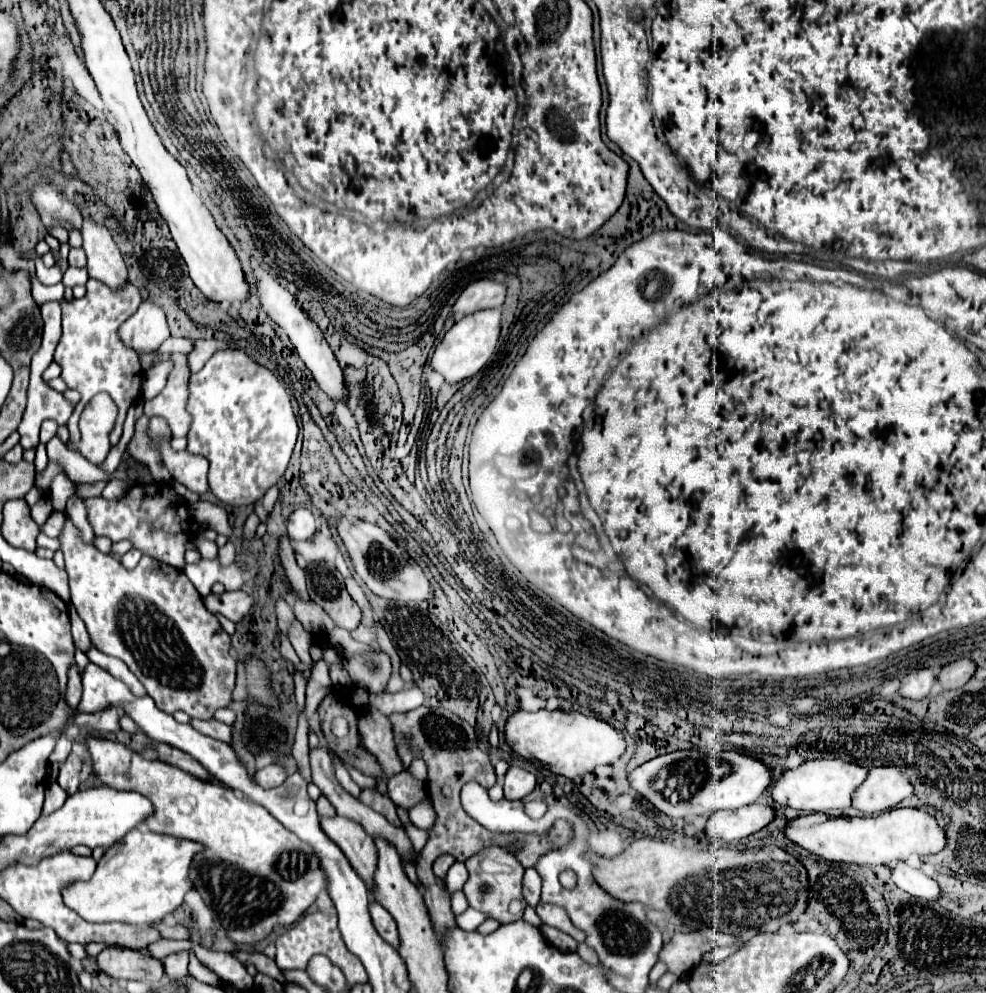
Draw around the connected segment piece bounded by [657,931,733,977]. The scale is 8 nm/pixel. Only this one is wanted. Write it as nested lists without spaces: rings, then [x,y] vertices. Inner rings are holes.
[[[695,931],[695,933],[677,933],[671,937],[669,943],[665,943],[657,955],[659,961],[667,965],[667,969],[683,977],[695,963],[701,961],[701,957],[715,949],[733,943],[731,935],[719,933],[719,931]],[[709,943],[709,947],[707,947]]]

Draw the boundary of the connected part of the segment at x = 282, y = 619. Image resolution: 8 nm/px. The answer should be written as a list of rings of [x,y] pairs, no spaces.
[[[279,597],[279,599],[277,599],[277,619],[279,619],[279,629],[281,629],[283,633],[287,633],[289,623],[295,619],[295,615],[293,615],[291,607],[287,605],[287,601],[285,601],[283,597]]]

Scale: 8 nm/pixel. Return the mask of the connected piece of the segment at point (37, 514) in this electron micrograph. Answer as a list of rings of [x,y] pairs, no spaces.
[[[49,497],[39,499],[39,501],[31,507],[31,515],[33,515],[33,519],[35,519],[39,525],[45,523],[45,519],[51,515],[51,511],[53,511],[53,505],[51,505],[51,499],[49,499]]]

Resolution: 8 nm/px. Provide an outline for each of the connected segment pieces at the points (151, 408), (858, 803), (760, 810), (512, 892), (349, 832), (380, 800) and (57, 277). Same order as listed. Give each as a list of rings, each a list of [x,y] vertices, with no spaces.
[[[171,353],[173,369],[167,377],[165,389],[145,403],[145,415],[147,417],[163,417],[169,427],[173,437],[185,437],[189,431],[189,419],[191,415],[187,413],[187,399],[189,399],[189,363],[187,355],[183,353]]]
[[[877,767],[853,791],[851,807],[865,815],[879,815],[895,809],[909,795],[913,795],[913,787],[907,777],[893,767]]]
[[[751,803],[735,811],[719,811],[709,817],[705,835],[713,843],[733,843],[763,829],[773,821],[773,817],[773,807],[763,803]]]
[[[489,847],[489,849],[473,855],[471,859],[467,859],[465,865],[469,869],[469,879],[463,887],[463,891],[473,909],[479,909],[481,913],[499,921],[501,925],[519,921],[523,917],[523,909],[527,907],[523,895],[521,895],[523,867],[511,853],[507,853],[501,847]]]
[[[339,815],[333,819],[321,819],[321,827],[341,847],[357,875],[371,887],[377,869],[377,849],[373,839],[363,833],[359,823]]]
[[[365,789],[361,793],[361,803],[365,803],[367,807],[379,811],[387,821],[391,821],[393,825],[399,825],[401,827],[401,821],[397,817],[397,811],[395,811],[395,803],[387,797],[387,795],[381,795],[379,791],[371,791],[371,789]]]
[[[36,256],[34,261],[35,265],[37,265],[37,279],[39,279],[43,285],[55,285],[55,283],[59,283],[59,281],[61,281],[63,273],[61,273],[57,267],[47,269],[41,256]]]

